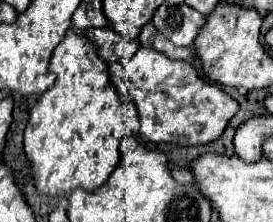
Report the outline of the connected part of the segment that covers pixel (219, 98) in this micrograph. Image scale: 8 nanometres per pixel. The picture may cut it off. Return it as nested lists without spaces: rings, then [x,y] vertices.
[[[140,48],[128,62],[126,74],[130,94],[138,108],[140,136],[150,142],[172,142],[180,146],[200,146],[222,136],[230,118],[238,112],[238,102],[220,86],[202,82],[196,68],[184,60],[172,60],[150,48]]]

